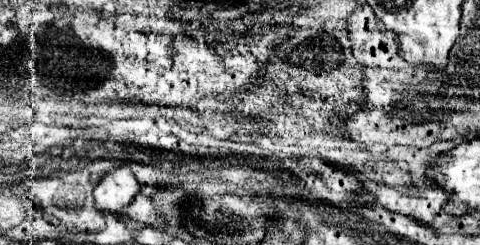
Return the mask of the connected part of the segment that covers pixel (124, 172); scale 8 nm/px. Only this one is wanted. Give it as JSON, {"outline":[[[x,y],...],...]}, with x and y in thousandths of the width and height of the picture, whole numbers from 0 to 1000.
{"outline":[[[265,673],[235,682],[235,698],[223,698],[210,722],[210,747],[202,747],[194,780],[202,845],[227,861],[240,886],[244,886],[244,845],[269,837],[285,788],[290,788],[290,747],[281,739]]]}

